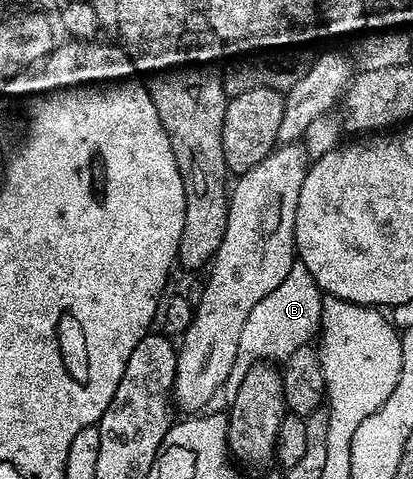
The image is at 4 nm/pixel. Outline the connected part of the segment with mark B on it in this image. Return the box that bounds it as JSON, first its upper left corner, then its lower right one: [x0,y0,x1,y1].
[243,261,322,361]

